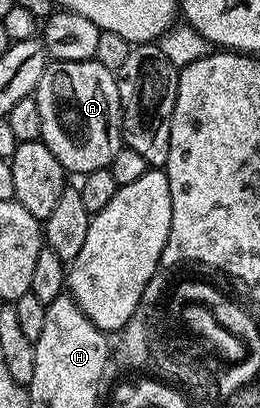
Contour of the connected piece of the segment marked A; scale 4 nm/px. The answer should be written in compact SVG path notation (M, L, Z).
M94 59L91 61L52 61L44 66L42 79L36 84L35 98L42 115L42 135L40 140L62 163L69 174L83 175L90 171L107 169L114 155L122 147L120 131L120 96L116 86L118 77L115 72Z

